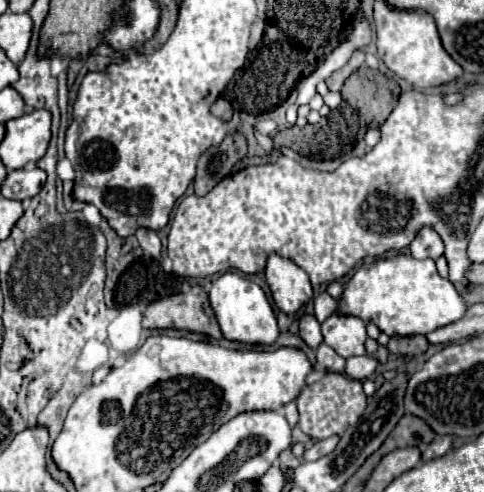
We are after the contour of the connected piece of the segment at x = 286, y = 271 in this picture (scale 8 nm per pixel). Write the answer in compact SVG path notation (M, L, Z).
M271 252L267 258L265 276L275 304L287 314L295 314L313 296L307 272L277 252Z

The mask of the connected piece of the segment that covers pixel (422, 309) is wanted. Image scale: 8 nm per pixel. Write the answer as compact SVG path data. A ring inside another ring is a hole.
M397 254L365 262L347 282L337 312L357 314L365 322L373 320L375 326L389 336L415 336L457 322L465 310L465 300L447 278L439 276L435 260L417 260L411 254Z

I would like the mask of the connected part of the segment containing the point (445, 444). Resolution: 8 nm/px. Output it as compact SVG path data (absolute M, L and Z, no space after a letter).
M443 436L443 440L437 438L435 442L431 442L423 450L423 460L431 460L431 458L437 458L437 456L443 456L445 452L451 450L451 444L453 444L453 436Z

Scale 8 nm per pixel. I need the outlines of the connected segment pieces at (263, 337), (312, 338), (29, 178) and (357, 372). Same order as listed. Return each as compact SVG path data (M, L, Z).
M235 272L221 274L209 290L209 300L217 316L217 322L221 326L221 332L227 340L237 340L245 344L273 344L277 340L279 328L277 328L275 312L261 286L247 280L245 276Z
M303 314L299 320L299 336L311 346L317 348L323 342L321 330L319 330L319 322L313 314Z
M31 164L31 166L9 172L5 184L1 186L1 194L13 200L27 200L41 190L45 180L47 180L47 174L41 168Z
M369 354L351 356L351 358L347 358L345 374L349 378L355 378L355 380L367 380L373 376L377 366L379 366L379 360L375 356L369 356Z

